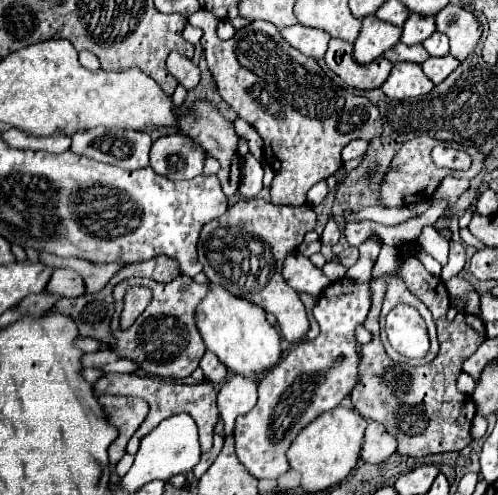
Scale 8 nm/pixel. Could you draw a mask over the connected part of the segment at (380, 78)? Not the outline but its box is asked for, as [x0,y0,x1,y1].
[325,38,393,90]

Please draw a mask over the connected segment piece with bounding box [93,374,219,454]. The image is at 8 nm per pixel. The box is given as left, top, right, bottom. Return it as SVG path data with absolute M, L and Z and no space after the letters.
M103 374L95 384L93 384L95 396L125 396L125 398L141 398L149 404L149 414L143 420L143 424L137 428L137 432L131 436L127 444L127 452L135 454L139 440L149 434L161 420L177 414L177 412L187 412L195 420L199 428L199 444L201 452L207 452L211 448L211 438L213 438L213 428L219 420L219 410L217 410L217 392L211 382L197 382L197 384L173 384L173 382L157 382L151 378L141 378L135 374Z

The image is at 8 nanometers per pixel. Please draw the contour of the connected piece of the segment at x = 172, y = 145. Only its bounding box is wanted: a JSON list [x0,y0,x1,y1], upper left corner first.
[151,134,203,180]

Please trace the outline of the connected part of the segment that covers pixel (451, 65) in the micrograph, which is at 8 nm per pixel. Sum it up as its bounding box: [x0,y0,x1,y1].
[421,54,459,84]

